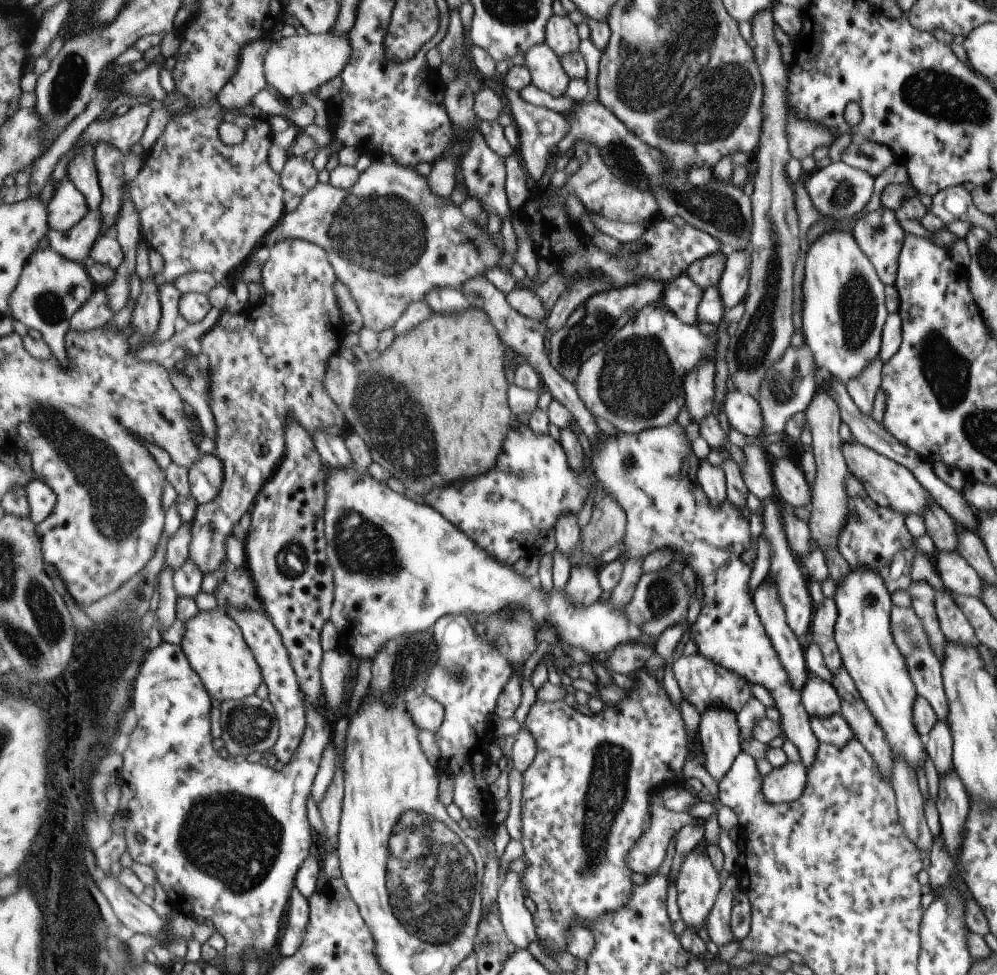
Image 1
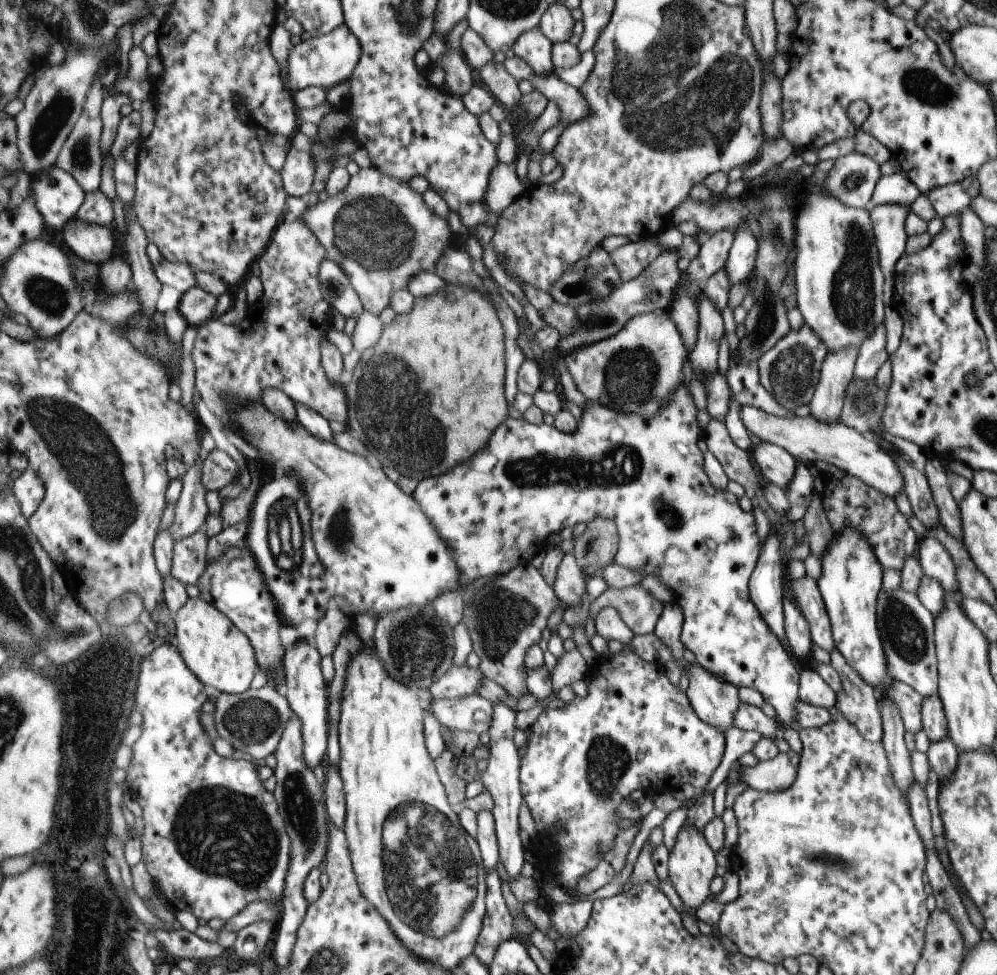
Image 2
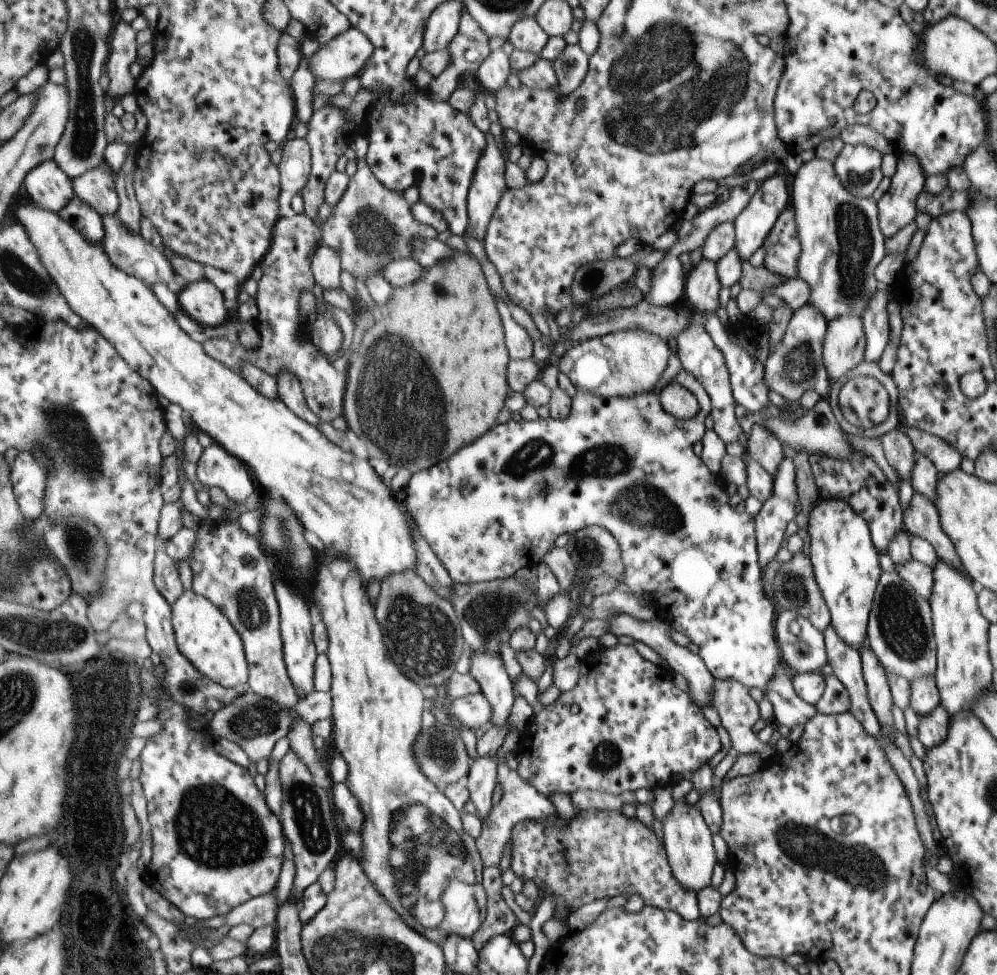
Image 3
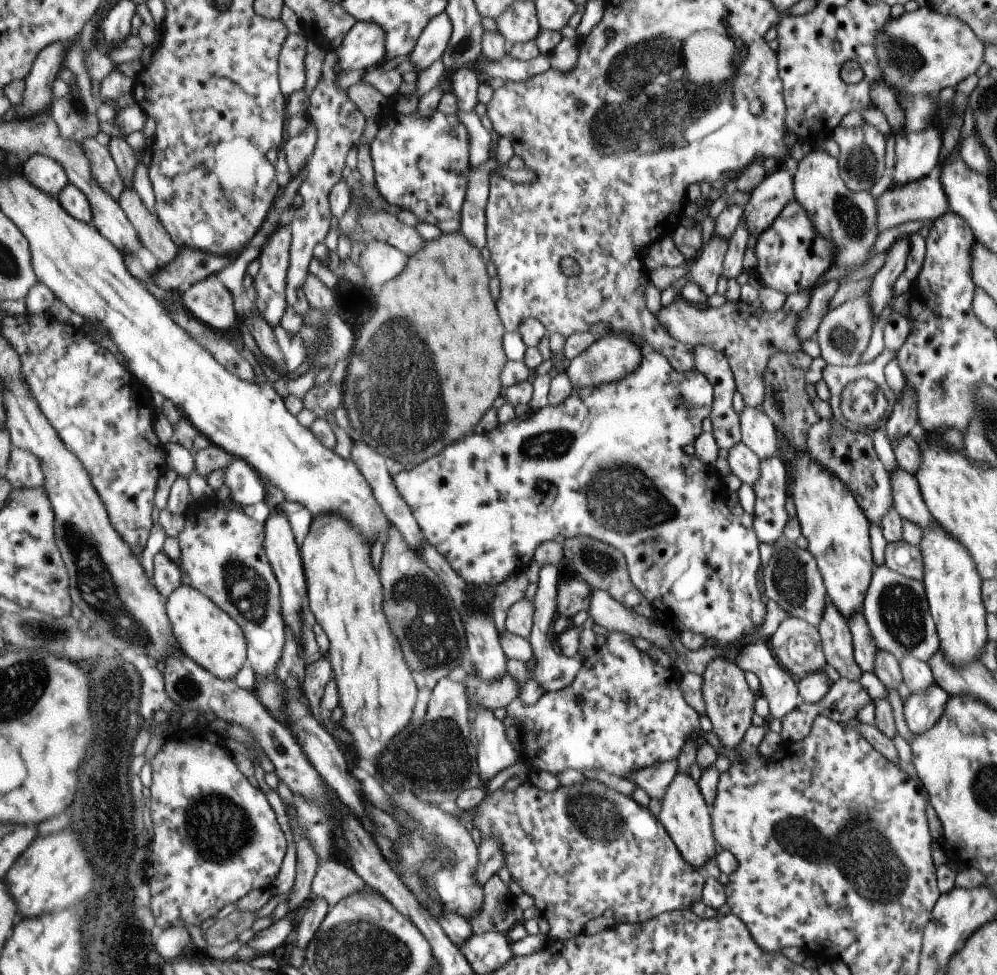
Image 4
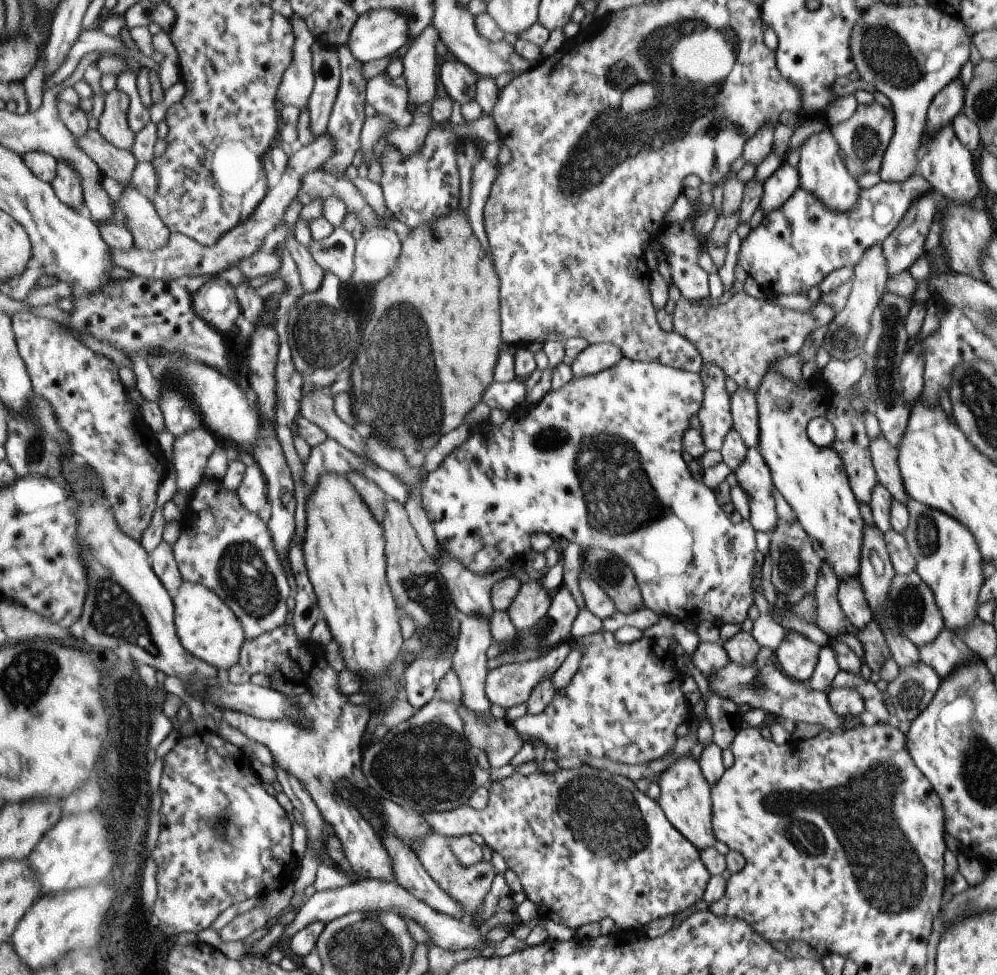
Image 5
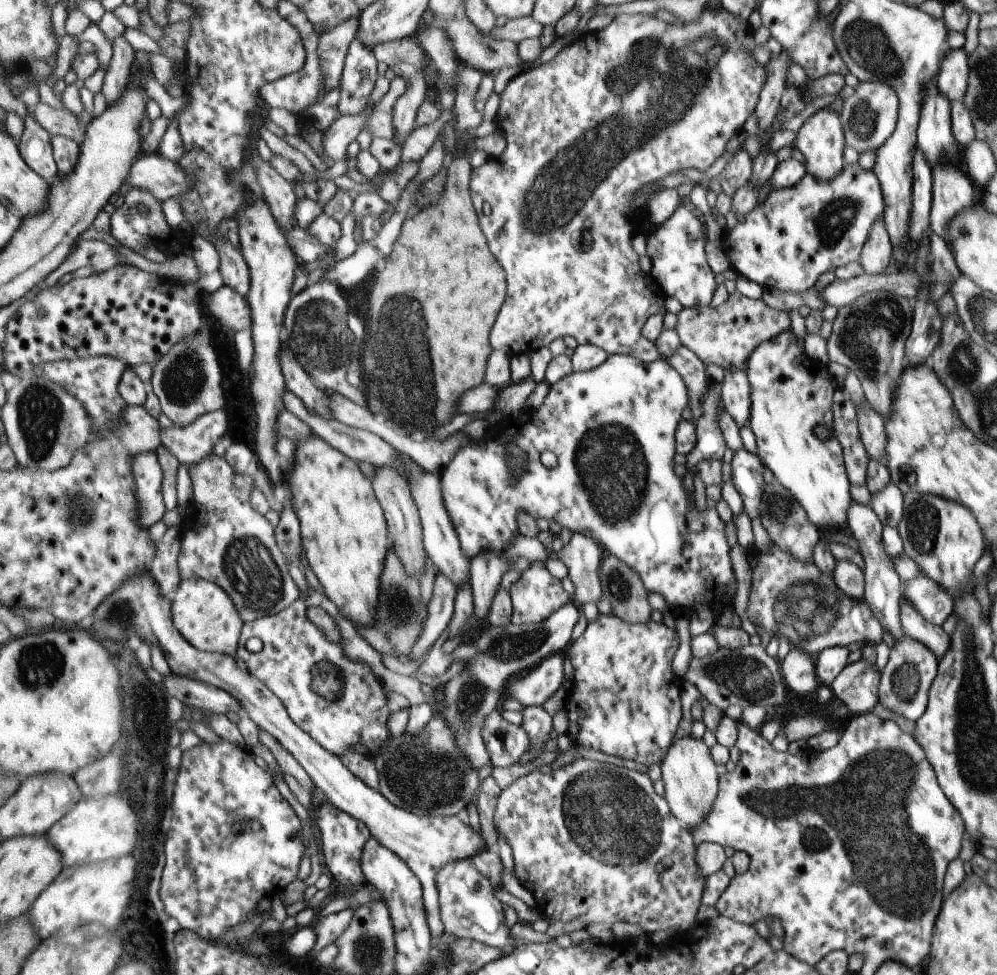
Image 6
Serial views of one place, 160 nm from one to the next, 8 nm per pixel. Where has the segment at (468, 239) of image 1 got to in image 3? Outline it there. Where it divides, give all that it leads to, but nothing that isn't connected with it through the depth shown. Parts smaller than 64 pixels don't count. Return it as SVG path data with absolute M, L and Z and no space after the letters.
M366 159L357 161L357 170L350 178L343 198L325 222L323 222L323 245L339 252L342 268L366 282L371 273L385 269L395 259L412 257L412 242L419 237L435 239L436 228L420 223L399 191L389 190L379 182Z

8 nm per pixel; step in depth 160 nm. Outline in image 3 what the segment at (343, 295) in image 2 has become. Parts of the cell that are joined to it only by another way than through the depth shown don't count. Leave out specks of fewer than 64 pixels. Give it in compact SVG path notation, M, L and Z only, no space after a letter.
M323 245L316 250L312 258L312 271L323 290L343 286L342 269L340 254L335 249Z

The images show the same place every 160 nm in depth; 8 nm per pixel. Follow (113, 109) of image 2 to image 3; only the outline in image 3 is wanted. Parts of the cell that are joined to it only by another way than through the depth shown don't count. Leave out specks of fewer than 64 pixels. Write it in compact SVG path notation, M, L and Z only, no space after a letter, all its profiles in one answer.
M122 19L114 26L114 33L110 42L110 53L106 70L110 79L107 93L116 98L116 102L125 94L131 94L137 80L137 34L127 22Z

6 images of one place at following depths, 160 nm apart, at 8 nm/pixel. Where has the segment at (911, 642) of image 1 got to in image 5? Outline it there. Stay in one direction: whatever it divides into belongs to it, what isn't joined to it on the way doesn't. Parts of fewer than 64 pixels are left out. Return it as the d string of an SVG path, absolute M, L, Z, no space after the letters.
M913 570L909 574L895 574L884 602L884 613L891 617L893 624L904 634L915 646L931 642L944 627L939 607L935 604L931 589L919 578Z

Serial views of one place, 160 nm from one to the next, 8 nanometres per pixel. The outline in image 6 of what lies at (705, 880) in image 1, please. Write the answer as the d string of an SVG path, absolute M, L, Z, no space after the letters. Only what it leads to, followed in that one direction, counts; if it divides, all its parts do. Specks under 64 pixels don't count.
M683 736L674 740L674 744L667 749L665 757L658 764L667 806L674 817L683 821L689 830L693 827L697 828L705 820L716 797L717 777L720 770L713 762L709 749L701 738Z

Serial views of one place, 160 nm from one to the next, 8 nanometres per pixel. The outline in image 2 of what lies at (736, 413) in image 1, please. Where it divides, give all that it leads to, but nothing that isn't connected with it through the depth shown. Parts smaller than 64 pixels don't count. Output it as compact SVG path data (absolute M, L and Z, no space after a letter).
M740 407L739 416L743 426L757 436L763 443L773 443L786 450L797 462L806 463L823 461L839 468L843 472L862 480L881 494L893 497L902 491L903 481L895 461L882 446L863 438L856 430L835 421L828 423L807 416L777 416L766 413L757 407Z

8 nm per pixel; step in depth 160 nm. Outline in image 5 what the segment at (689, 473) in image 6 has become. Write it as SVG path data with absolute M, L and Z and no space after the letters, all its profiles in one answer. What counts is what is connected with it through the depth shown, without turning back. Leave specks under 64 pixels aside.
M703 365L698 372L703 382L703 402L696 414L699 420L699 429L704 450L720 450L723 437L732 428L732 418L729 412L729 395L725 391L724 372L717 365Z

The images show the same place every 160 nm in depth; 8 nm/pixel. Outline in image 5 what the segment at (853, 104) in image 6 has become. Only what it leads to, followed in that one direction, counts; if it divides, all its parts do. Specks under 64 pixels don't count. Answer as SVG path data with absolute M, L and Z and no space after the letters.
M877 101L858 104L844 122L829 126L838 147L844 152L843 162L851 178L861 173L877 173L887 143L894 129L894 116Z

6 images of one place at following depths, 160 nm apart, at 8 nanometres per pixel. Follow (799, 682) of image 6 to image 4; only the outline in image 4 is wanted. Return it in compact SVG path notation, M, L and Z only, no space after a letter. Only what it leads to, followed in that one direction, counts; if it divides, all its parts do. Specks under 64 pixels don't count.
M789 616L766 641L795 682L806 674L822 671L826 665L818 630L804 620Z

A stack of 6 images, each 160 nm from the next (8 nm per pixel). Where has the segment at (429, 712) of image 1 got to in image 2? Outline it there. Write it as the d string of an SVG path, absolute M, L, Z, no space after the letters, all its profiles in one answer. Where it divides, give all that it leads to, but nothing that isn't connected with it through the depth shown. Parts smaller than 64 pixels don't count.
M482 696L433 700L430 705L443 726L463 732L489 732L493 722L494 704Z

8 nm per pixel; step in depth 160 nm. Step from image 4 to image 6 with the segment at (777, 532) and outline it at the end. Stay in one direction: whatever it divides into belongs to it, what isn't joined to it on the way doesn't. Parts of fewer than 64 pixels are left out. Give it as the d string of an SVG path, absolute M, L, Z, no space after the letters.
M743 448L733 453L731 468L731 483L740 494L742 508L751 519L758 516L757 507L763 490L763 463L757 455L753 455Z

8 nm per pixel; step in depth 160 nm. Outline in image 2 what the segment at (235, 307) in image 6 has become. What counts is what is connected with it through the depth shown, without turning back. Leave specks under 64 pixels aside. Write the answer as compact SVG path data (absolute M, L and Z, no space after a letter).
M195 285L190 288L179 301L180 311L191 327L198 328L215 318L218 298Z

